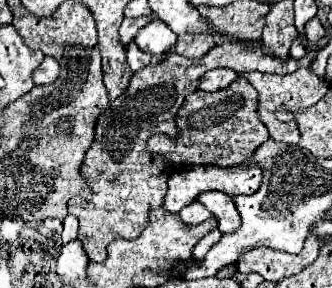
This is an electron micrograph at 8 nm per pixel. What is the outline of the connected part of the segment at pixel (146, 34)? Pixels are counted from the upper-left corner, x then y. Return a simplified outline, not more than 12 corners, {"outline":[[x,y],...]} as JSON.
{"outline":[[159,19],[147,23],[135,37],[147,55],[165,55],[177,35]]}

